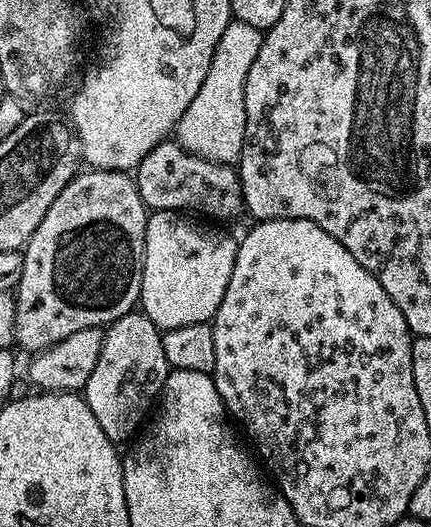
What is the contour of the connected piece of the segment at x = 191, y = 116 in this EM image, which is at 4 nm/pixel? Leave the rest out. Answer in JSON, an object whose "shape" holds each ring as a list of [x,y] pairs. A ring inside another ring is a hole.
{"shape":[[[232,19],[217,42],[213,62],[209,62],[209,74],[197,90],[197,98],[189,102],[189,110],[181,114],[173,136],[187,152],[197,154],[218,164],[234,165],[239,159],[245,142],[245,78],[249,78],[249,66],[261,50],[263,32],[249,26],[249,22]]]}

